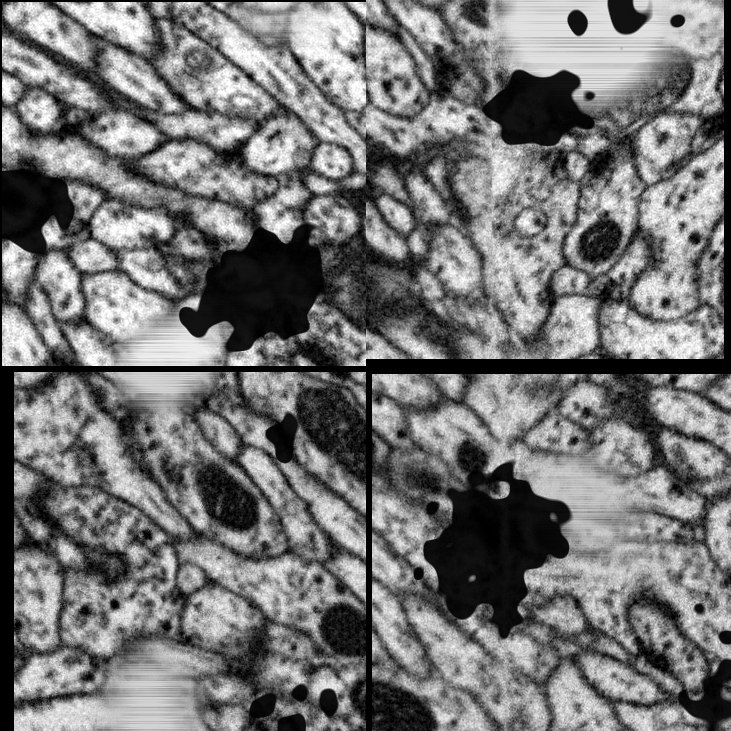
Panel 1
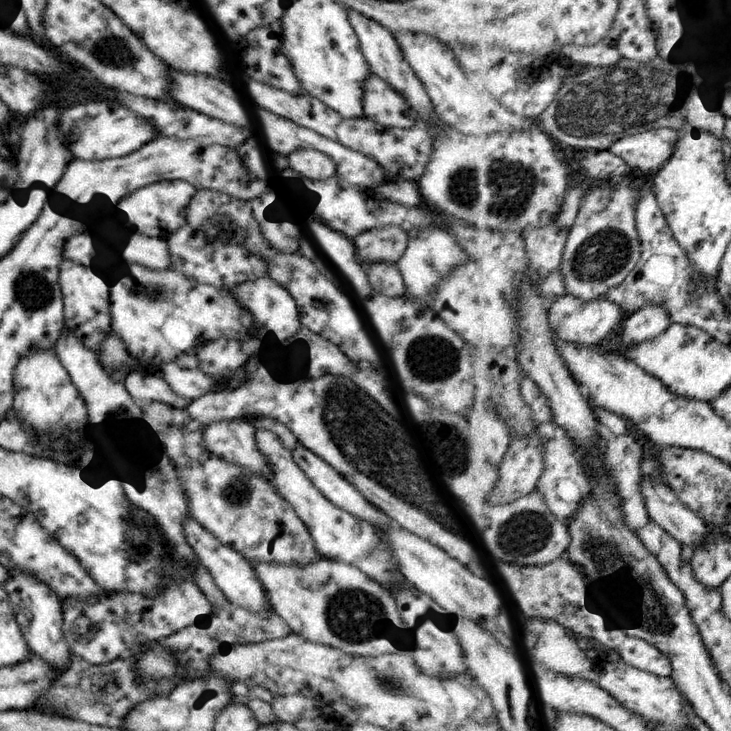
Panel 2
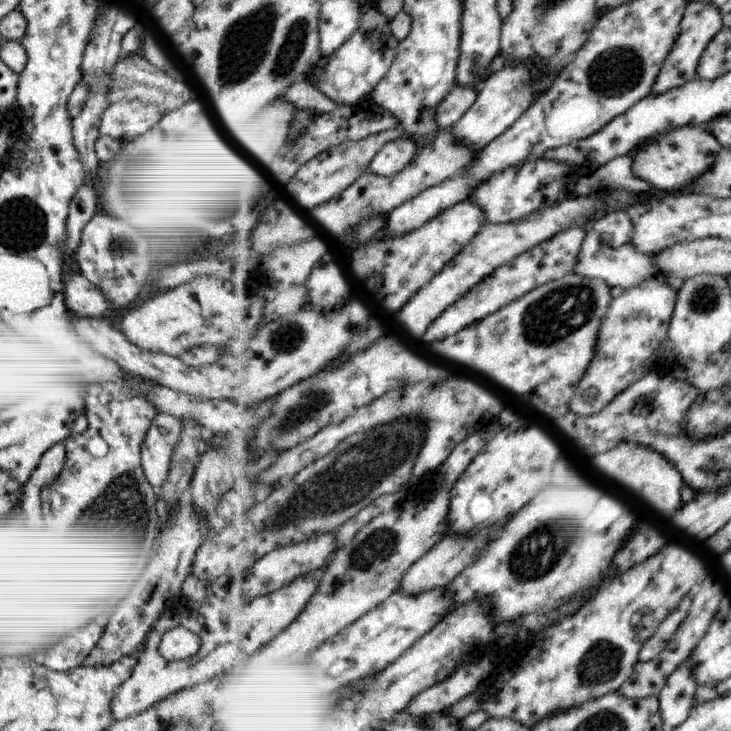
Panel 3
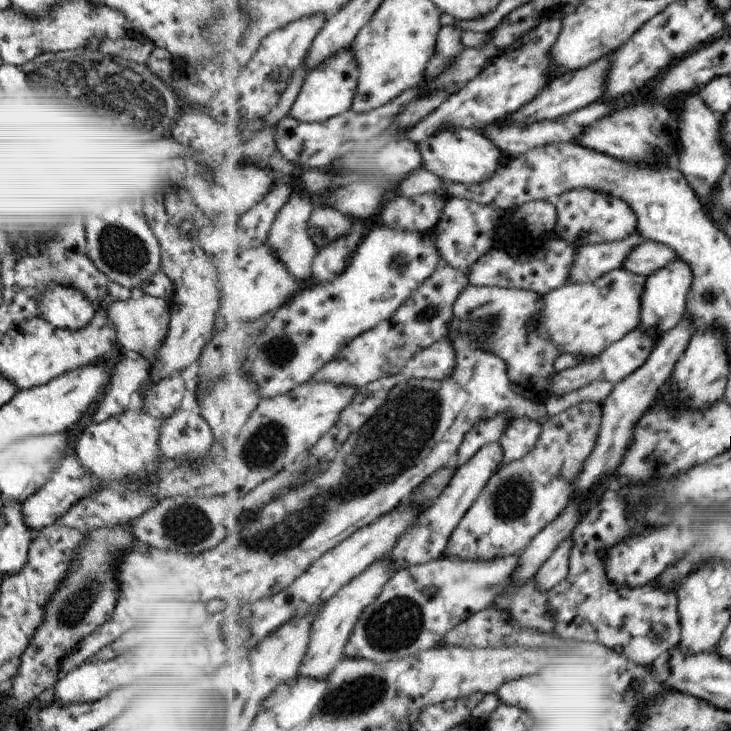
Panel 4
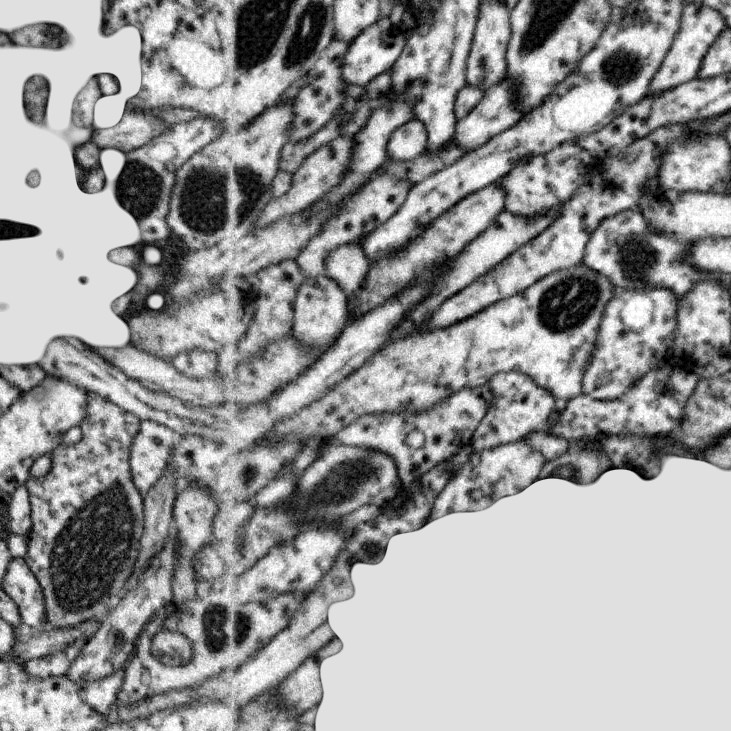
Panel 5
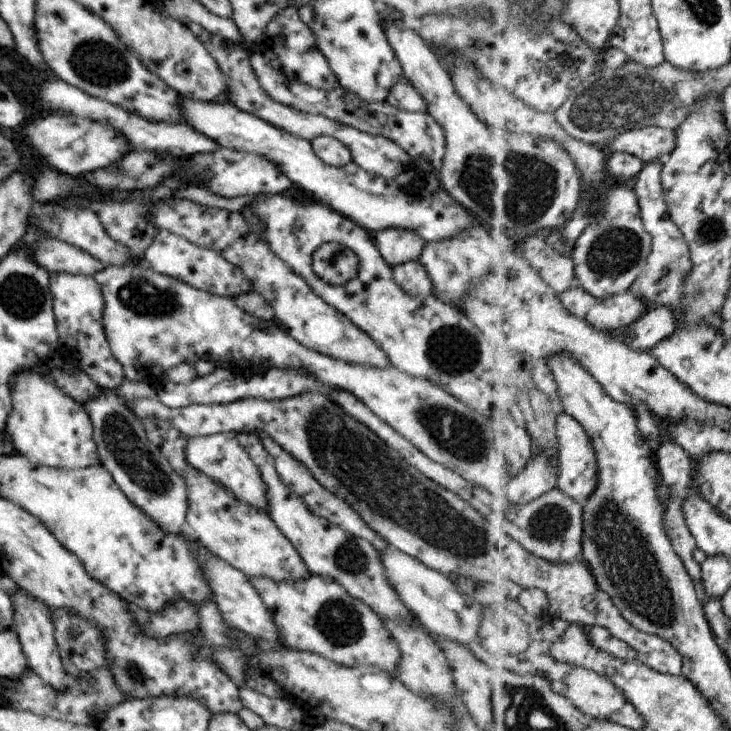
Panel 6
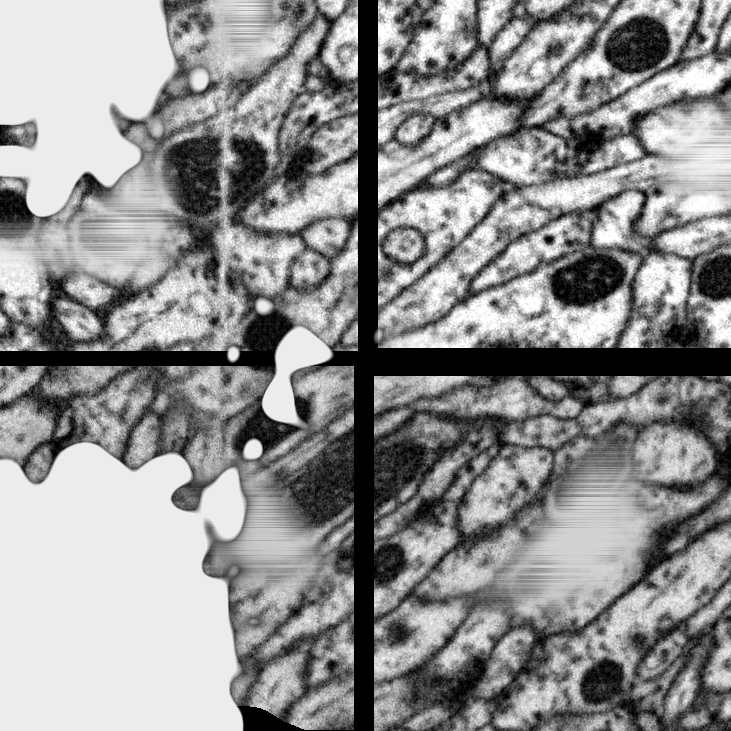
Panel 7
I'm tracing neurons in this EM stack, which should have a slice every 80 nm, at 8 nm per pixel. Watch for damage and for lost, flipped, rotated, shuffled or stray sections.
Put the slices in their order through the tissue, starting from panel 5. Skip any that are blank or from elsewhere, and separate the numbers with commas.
5, 3, 7, 6, 2, 4, 1

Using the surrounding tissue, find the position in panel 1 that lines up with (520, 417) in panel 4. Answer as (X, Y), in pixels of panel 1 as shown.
(223, 423)

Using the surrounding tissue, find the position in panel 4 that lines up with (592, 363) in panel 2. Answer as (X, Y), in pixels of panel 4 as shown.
(123, 356)

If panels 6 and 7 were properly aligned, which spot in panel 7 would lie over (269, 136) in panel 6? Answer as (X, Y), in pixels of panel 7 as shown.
(473, 118)

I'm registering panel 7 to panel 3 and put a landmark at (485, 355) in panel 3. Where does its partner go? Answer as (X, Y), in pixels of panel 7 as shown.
(516, 317)

